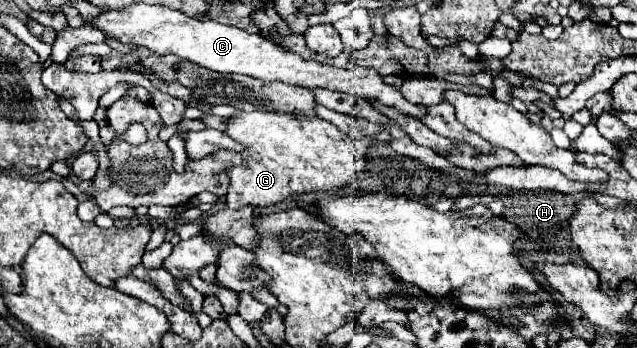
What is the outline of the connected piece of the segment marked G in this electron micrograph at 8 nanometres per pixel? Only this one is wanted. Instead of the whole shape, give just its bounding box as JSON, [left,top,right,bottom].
[226,112,372,208]

